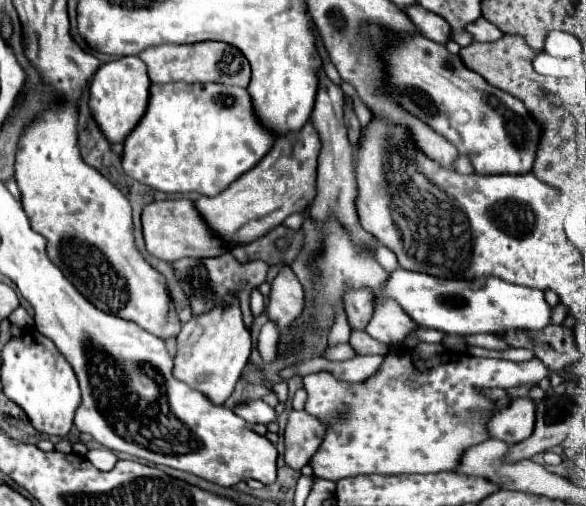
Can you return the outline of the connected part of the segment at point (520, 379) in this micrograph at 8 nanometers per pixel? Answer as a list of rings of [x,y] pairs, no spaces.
[[[395,349],[385,355],[381,367],[361,383],[347,383],[335,379],[329,371],[319,371],[303,377],[303,389],[307,391],[305,411],[325,423],[325,435],[321,447],[309,459],[313,475],[319,479],[339,481],[345,477],[381,473],[441,473],[457,469],[463,453],[483,443],[489,437],[487,423],[495,403],[483,395],[485,389],[501,387],[509,389],[523,383],[539,383],[549,369],[531,359],[525,363],[473,357],[469,353],[443,353],[439,357],[423,359],[417,349]]]

